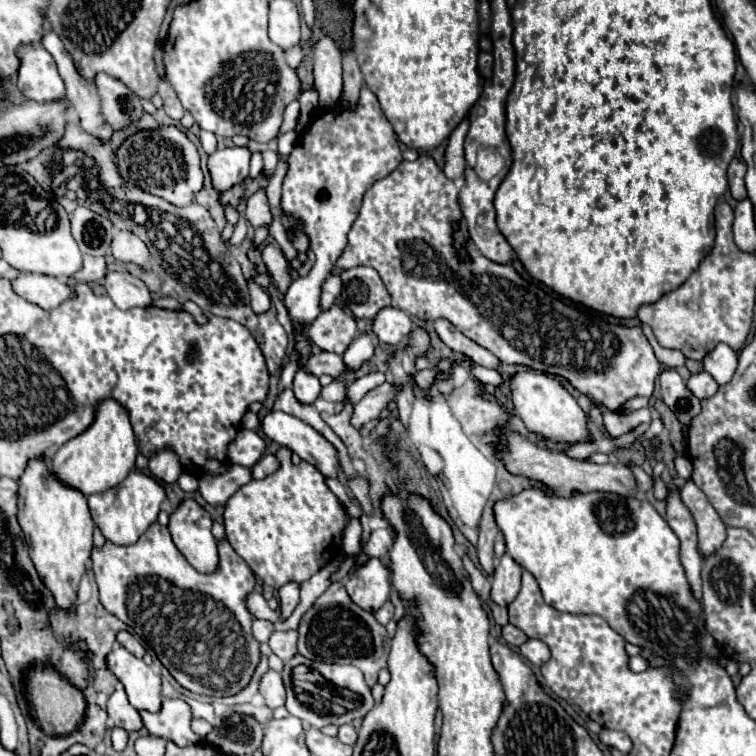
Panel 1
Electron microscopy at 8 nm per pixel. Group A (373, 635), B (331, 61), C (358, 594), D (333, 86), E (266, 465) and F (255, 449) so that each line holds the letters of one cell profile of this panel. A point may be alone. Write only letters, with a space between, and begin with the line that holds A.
A
B D
C
E
F

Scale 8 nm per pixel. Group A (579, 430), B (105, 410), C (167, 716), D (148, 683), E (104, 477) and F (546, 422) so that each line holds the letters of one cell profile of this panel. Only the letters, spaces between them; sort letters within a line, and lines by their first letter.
A F
B E
C
D

